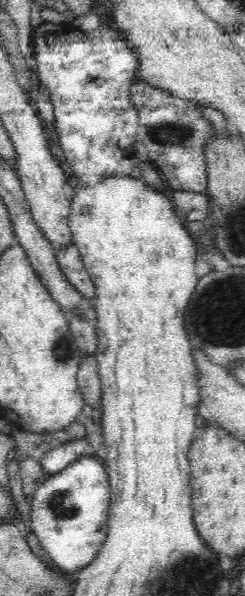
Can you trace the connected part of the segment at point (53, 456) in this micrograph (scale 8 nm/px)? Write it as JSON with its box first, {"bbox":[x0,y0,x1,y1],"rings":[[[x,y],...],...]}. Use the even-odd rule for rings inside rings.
{"bbox":[40,437,88,476],"rings":[[[84,437],[78,438],[78,440],[66,441],[58,446],[58,448],[50,451],[46,450],[40,458],[44,472],[50,476],[68,468],[68,466],[84,454],[84,450],[88,448],[88,438]]]}

